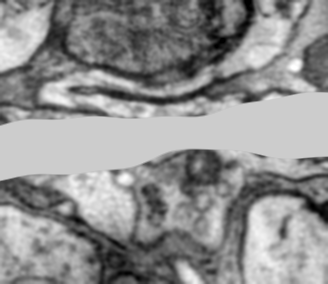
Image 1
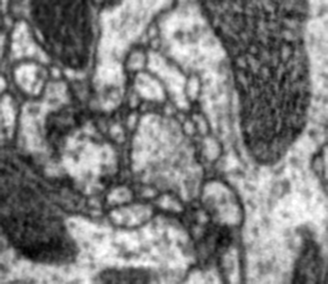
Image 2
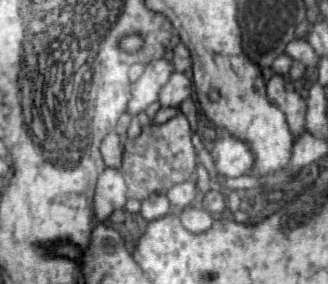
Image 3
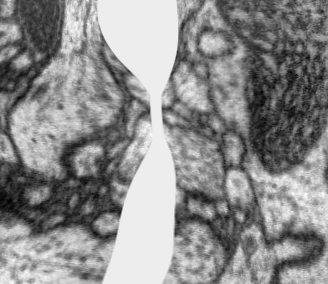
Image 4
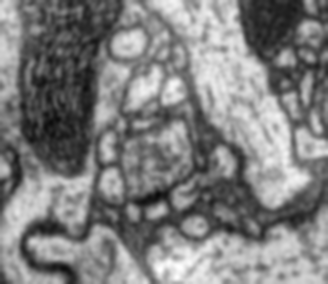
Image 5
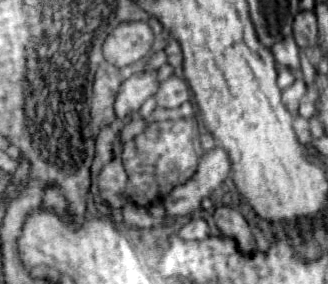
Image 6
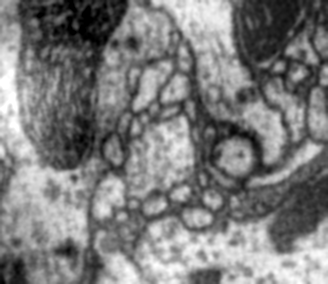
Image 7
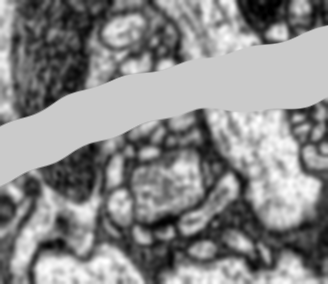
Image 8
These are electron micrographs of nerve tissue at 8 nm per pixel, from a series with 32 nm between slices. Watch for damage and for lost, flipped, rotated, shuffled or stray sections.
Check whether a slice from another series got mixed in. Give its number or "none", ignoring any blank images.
1

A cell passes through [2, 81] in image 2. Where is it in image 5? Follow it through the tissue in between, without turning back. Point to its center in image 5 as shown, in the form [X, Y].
[327, 58]

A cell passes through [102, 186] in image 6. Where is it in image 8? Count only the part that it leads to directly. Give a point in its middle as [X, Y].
[120, 203]

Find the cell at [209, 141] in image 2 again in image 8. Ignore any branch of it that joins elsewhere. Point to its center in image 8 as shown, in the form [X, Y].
[116, 172]

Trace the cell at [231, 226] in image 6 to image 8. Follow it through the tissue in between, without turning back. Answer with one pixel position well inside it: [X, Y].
[237, 241]

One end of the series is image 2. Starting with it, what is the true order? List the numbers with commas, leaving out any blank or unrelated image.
2, 7, 3, 4, 5, 8, 6

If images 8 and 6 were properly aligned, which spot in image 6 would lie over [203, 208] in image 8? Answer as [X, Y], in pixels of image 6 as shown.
[193, 182]

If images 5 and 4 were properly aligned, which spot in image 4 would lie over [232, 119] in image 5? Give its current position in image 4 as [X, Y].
[80, 119]

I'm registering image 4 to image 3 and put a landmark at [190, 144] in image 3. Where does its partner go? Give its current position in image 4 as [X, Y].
[130, 144]

